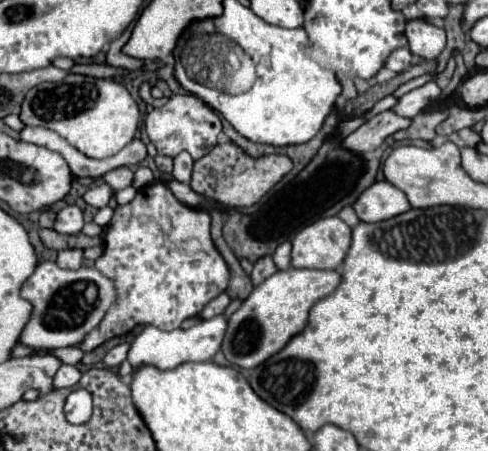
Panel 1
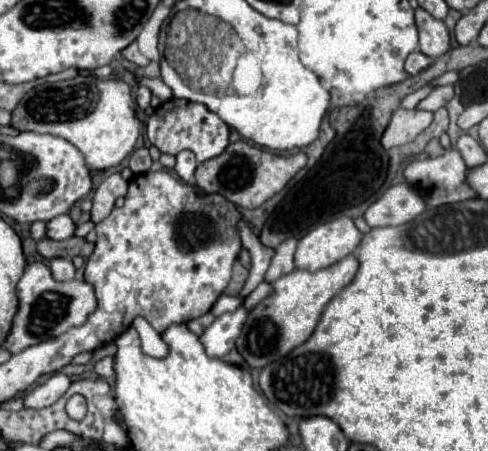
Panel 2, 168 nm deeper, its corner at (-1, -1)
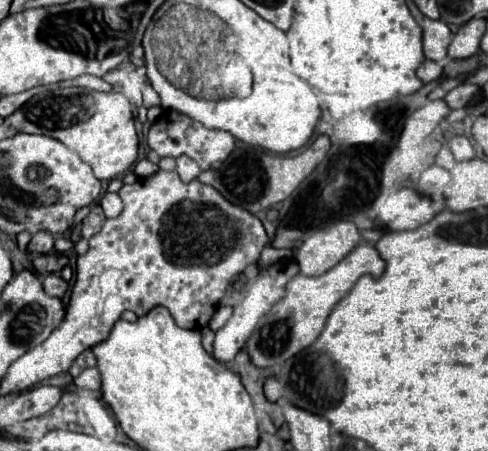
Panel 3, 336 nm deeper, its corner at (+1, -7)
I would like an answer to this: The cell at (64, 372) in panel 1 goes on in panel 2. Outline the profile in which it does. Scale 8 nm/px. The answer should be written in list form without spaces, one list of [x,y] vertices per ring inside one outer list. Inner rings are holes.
[[[58,372],[58,374],[50,376],[44,384],[40,384],[32,392],[28,392],[28,396],[24,398],[24,406],[26,408],[46,408],[46,406],[54,404],[60,396],[64,396],[66,390],[70,388],[70,384],[72,384],[72,380],[64,372]]]

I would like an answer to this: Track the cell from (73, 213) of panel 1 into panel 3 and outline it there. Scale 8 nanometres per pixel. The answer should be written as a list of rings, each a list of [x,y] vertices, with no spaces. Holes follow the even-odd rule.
[[[36,232],[28,244],[28,252],[50,254],[54,250],[54,236],[50,232]]]

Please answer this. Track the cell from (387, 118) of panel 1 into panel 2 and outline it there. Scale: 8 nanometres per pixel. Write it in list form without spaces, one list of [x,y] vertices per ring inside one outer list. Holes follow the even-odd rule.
[[[398,108],[392,112],[392,118],[380,138],[380,144],[384,150],[390,150],[394,146],[402,146],[412,142],[420,132],[424,132],[432,122],[432,112],[422,110],[404,110]]]

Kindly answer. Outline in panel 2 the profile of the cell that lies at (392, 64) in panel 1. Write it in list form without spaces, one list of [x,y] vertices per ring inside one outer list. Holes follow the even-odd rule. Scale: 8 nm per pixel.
[[[414,50],[414,52],[406,58],[406,62],[404,62],[404,70],[406,70],[408,74],[418,74],[418,72],[424,70],[428,64],[430,64],[430,58],[424,56],[422,52]]]

